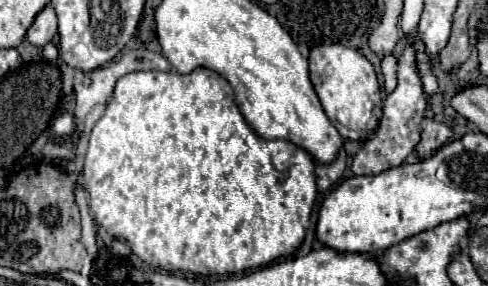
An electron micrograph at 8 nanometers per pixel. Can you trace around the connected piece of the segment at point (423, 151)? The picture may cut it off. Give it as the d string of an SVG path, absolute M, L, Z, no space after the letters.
M423 118L423 134L415 152L419 158L427 158L435 148L445 144L451 138L451 130L443 122L435 122L431 118Z

